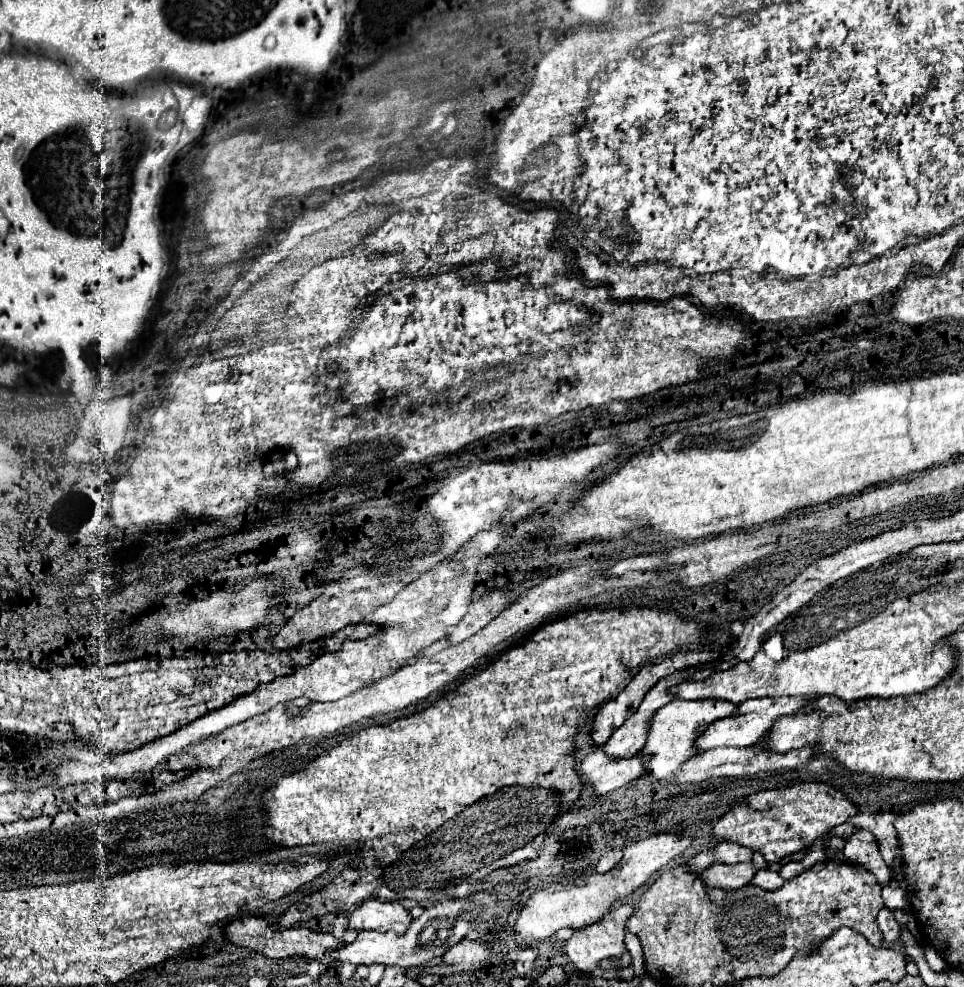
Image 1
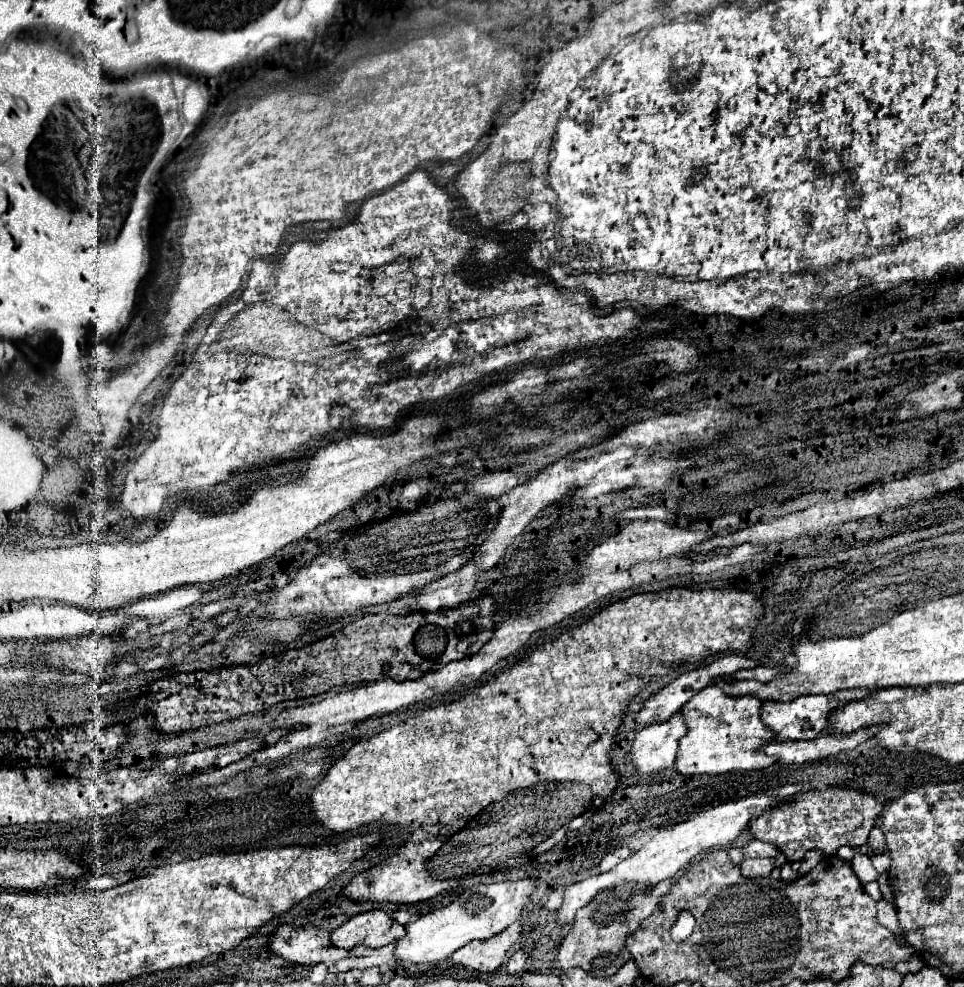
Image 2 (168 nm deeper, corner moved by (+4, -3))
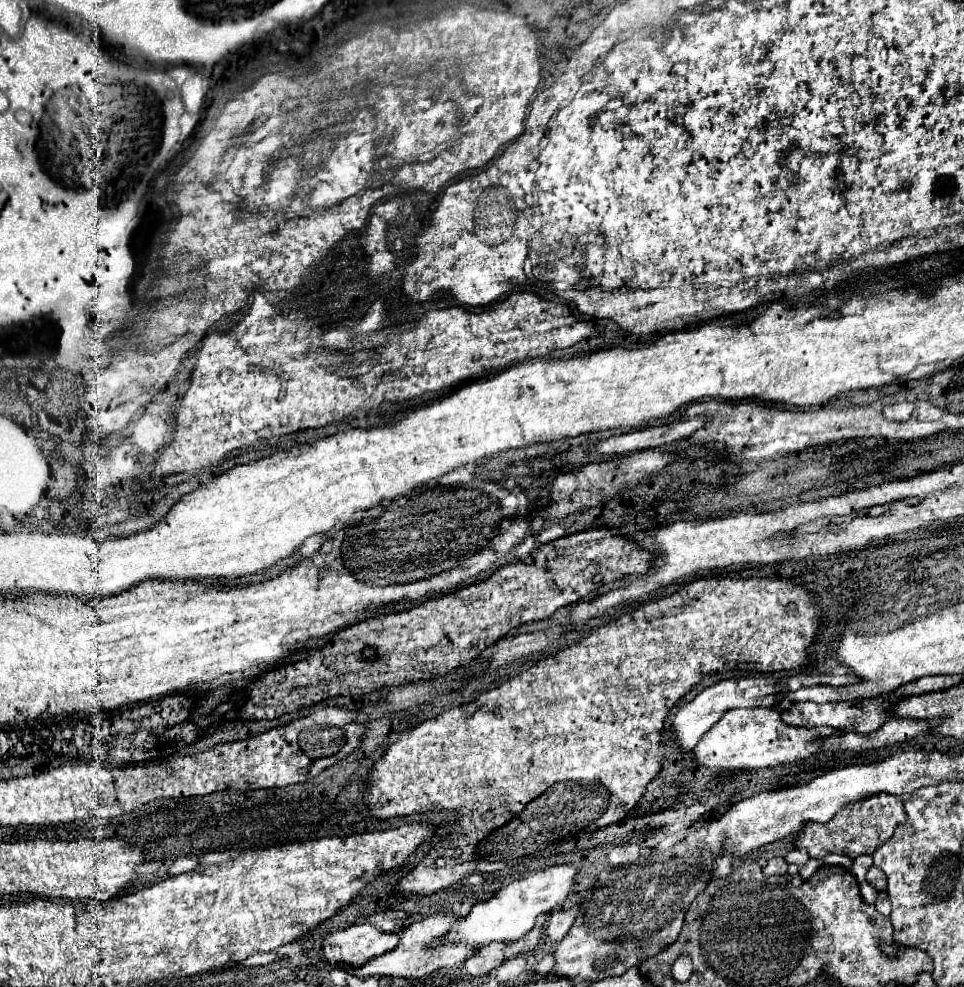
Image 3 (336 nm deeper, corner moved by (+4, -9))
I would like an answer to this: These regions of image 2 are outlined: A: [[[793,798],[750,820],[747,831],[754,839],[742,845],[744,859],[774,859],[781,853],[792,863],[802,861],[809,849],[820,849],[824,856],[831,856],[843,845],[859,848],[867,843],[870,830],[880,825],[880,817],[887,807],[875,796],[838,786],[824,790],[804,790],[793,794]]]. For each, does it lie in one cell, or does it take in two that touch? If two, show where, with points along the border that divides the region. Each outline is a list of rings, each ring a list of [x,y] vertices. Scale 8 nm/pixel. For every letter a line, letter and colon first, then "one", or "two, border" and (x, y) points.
A: two, border (754, 839), (771, 842), (780, 852)

